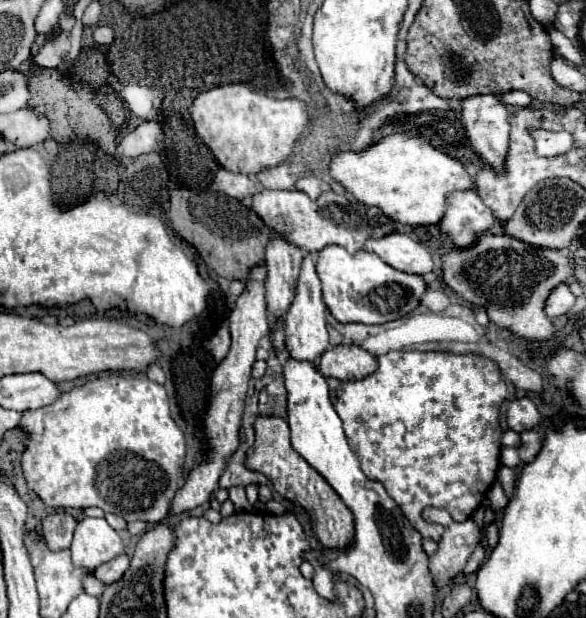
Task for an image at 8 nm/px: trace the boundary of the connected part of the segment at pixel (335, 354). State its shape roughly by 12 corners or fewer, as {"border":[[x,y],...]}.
{"border":[[358,345],[322,353],[318,371],[340,381],[376,371],[376,357]]}

